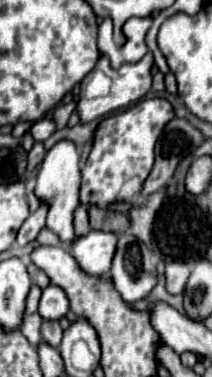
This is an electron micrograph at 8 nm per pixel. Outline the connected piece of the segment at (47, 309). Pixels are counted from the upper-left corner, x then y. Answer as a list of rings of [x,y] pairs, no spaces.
[[[48,285],[42,291],[42,299],[38,307],[38,313],[42,315],[42,319],[60,321],[62,317],[68,315],[68,311],[70,311],[70,303],[68,303],[68,297],[64,295],[64,289],[56,285]]]

